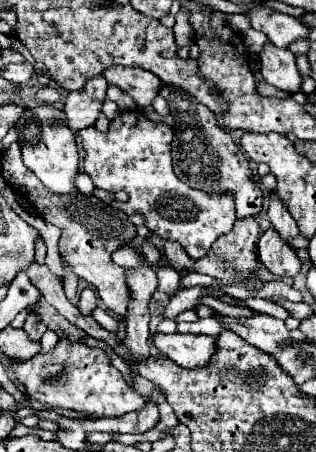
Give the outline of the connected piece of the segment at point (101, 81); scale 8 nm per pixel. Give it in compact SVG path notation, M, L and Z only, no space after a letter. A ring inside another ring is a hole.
M97 76L97 78L89 78L89 82L85 84L83 88L87 94L91 94L91 98L97 98L97 100L103 100L105 98L105 92L107 92L107 82L103 76Z

